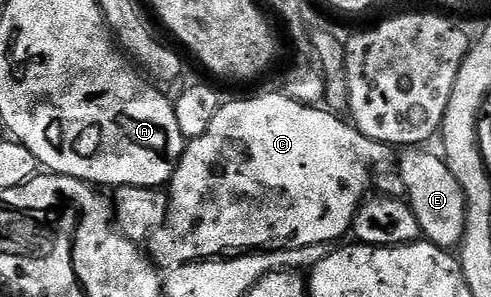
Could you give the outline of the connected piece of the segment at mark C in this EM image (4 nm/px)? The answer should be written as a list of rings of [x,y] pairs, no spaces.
[[[284,91],[282,93],[264,93],[261,97],[248,97],[245,101],[225,100],[220,106],[218,115],[214,115],[214,119],[211,120],[210,127],[206,127],[203,135],[193,137],[185,144],[184,154],[176,163],[176,172],[173,173],[170,182],[168,216],[164,219],[163,228],[156,230],[150,241],[150,244],[152,243],[151,260],[160,267],[165,267],[164,265],[175,267],[193,261],[216,259],[229,251],[268,251],[273,247],[297,249],[298,247],[339,242],[341,240],[339,237],[344,232],[347,234],[351,230],[356,211],[373,184],[373,170],[377,166],[383,166],[389,160],[387,157],[394,153],[393,146],[367,138],[356,129],[354,124],[349,123],[343,117],[344,122],[340,117],[343,116],[337,115],[327,108],[304,105],[302,102],[295,101]]]

